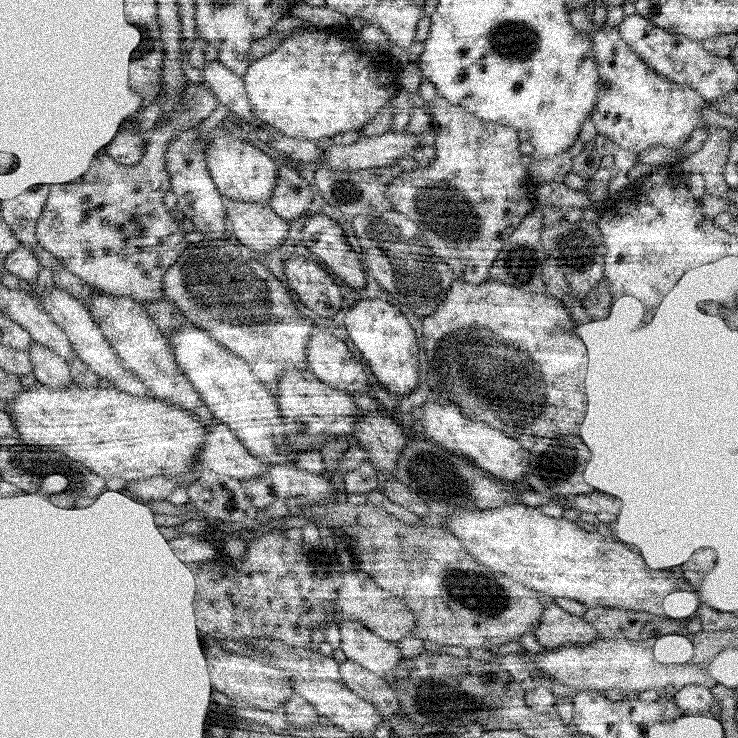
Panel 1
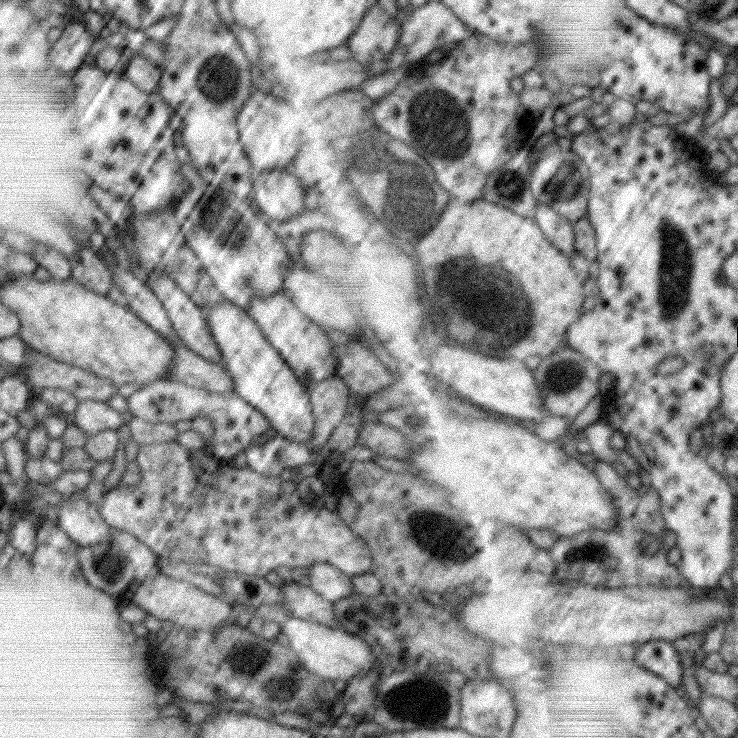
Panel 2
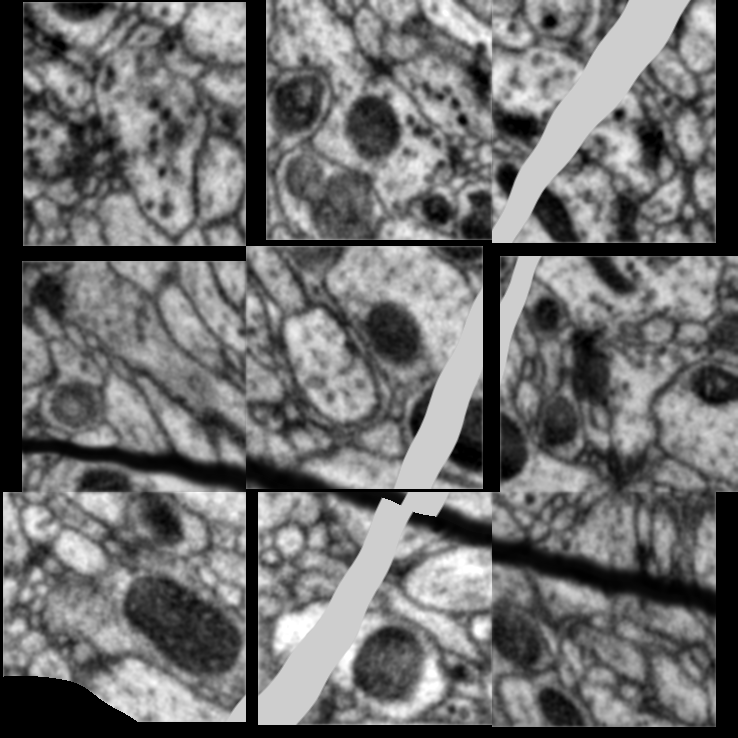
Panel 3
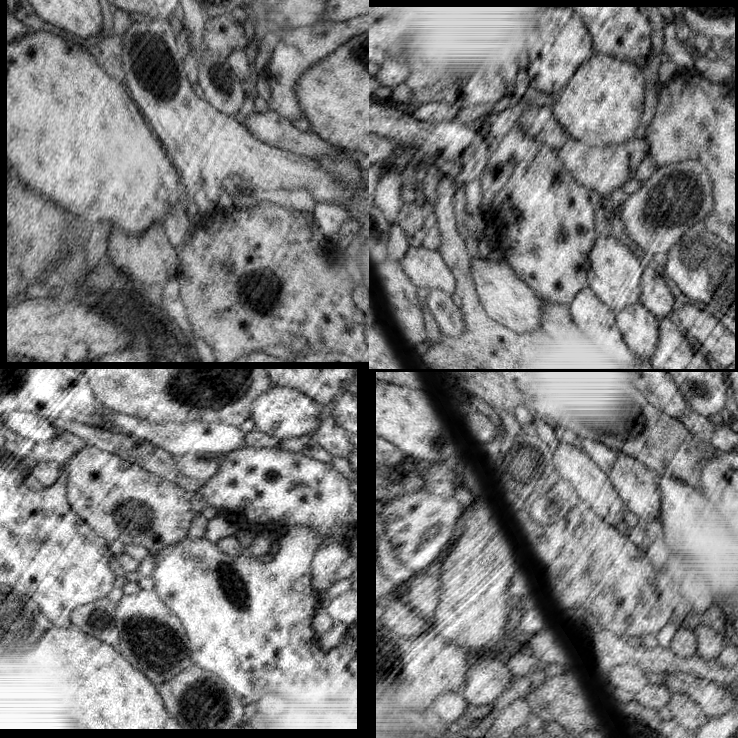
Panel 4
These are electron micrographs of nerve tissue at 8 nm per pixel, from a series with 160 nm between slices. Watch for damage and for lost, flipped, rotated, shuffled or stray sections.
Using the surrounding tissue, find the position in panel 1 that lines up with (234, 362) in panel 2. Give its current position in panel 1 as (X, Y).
(233, 425)

